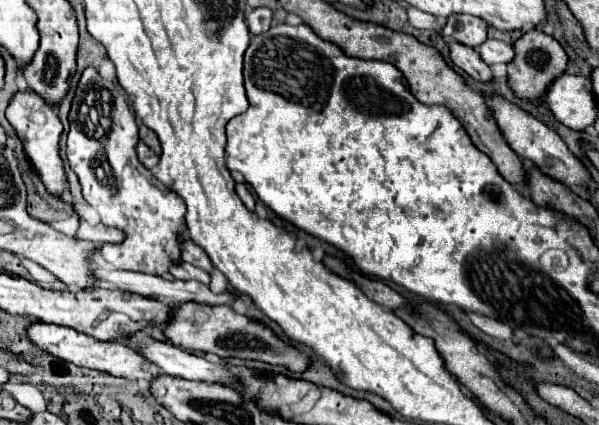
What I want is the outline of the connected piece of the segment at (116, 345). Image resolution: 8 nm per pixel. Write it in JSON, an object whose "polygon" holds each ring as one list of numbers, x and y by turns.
{"polygon":[[34,323,34,325,28,327,28,337,32,339,34,345,38,345,40,349,48,351,50,355,54,355,58,359,70,361,70,363,74,363,78,367,88,367,88,369,96,369,96,371,102,371,102,373,110,373,114,377,124,377,128,381,140,381,140,379,152,381,154,377,158,377,162,373,152,361,148,361,142,353,134,351,132,347,128,347,122,341,108,341,108,343,96,341,94,337,78,333,78,331,70,329,70,327]]}

